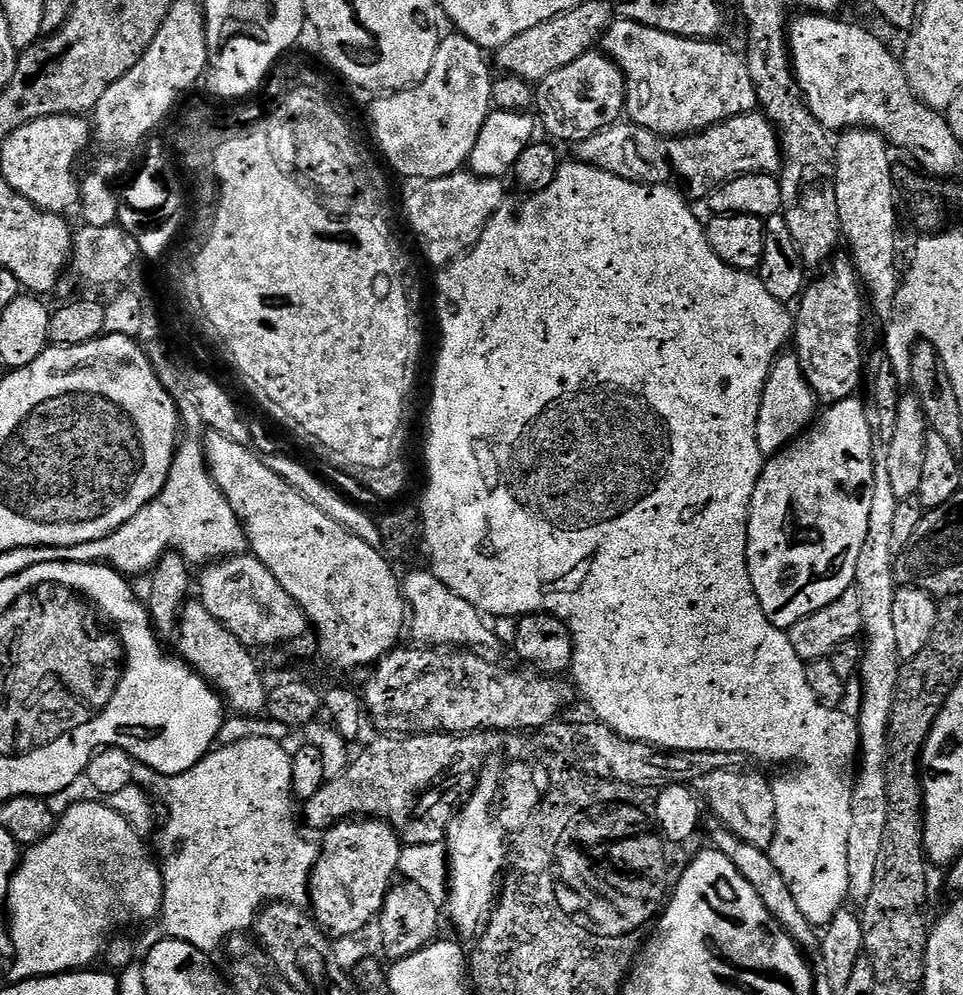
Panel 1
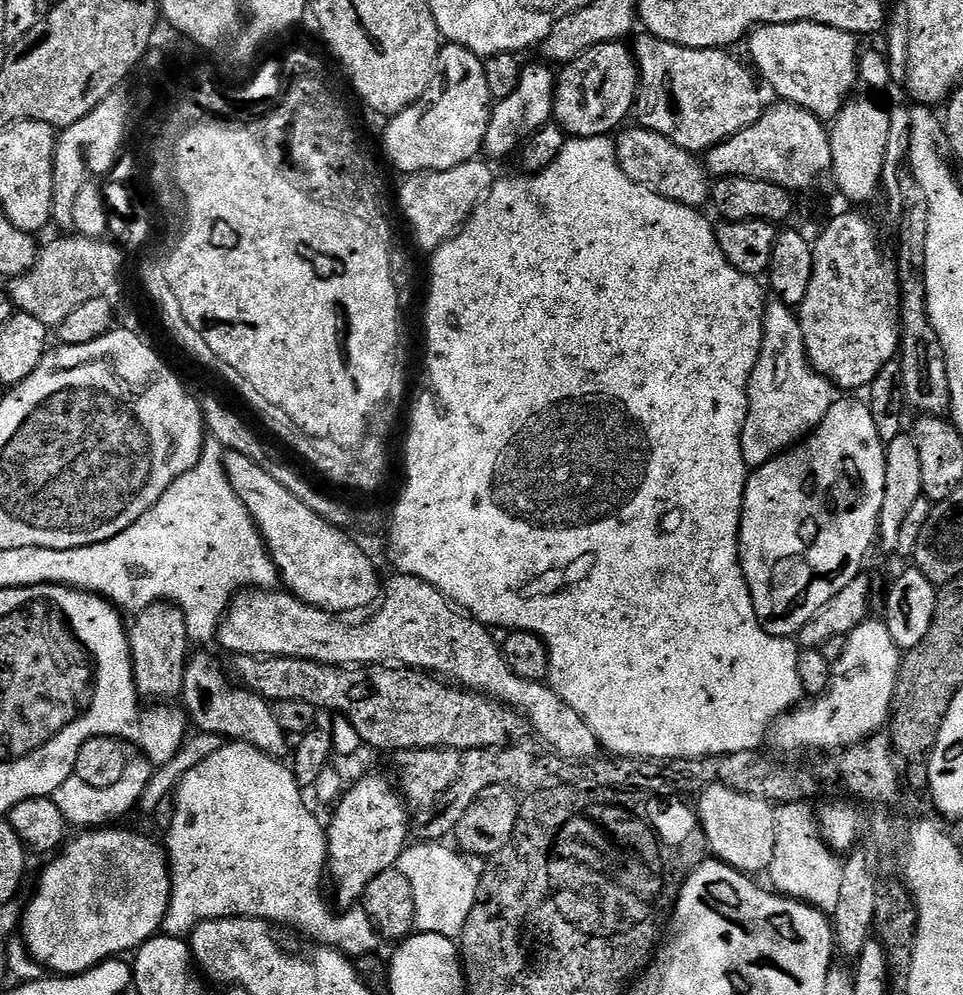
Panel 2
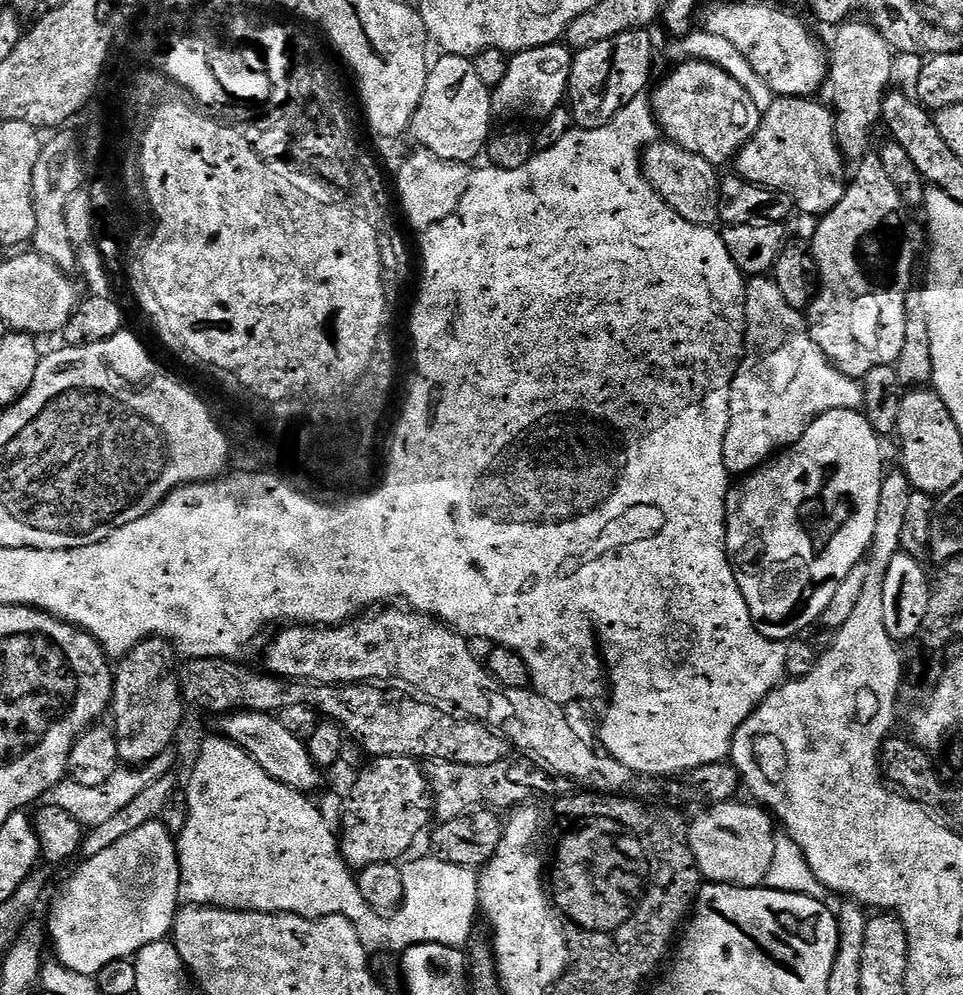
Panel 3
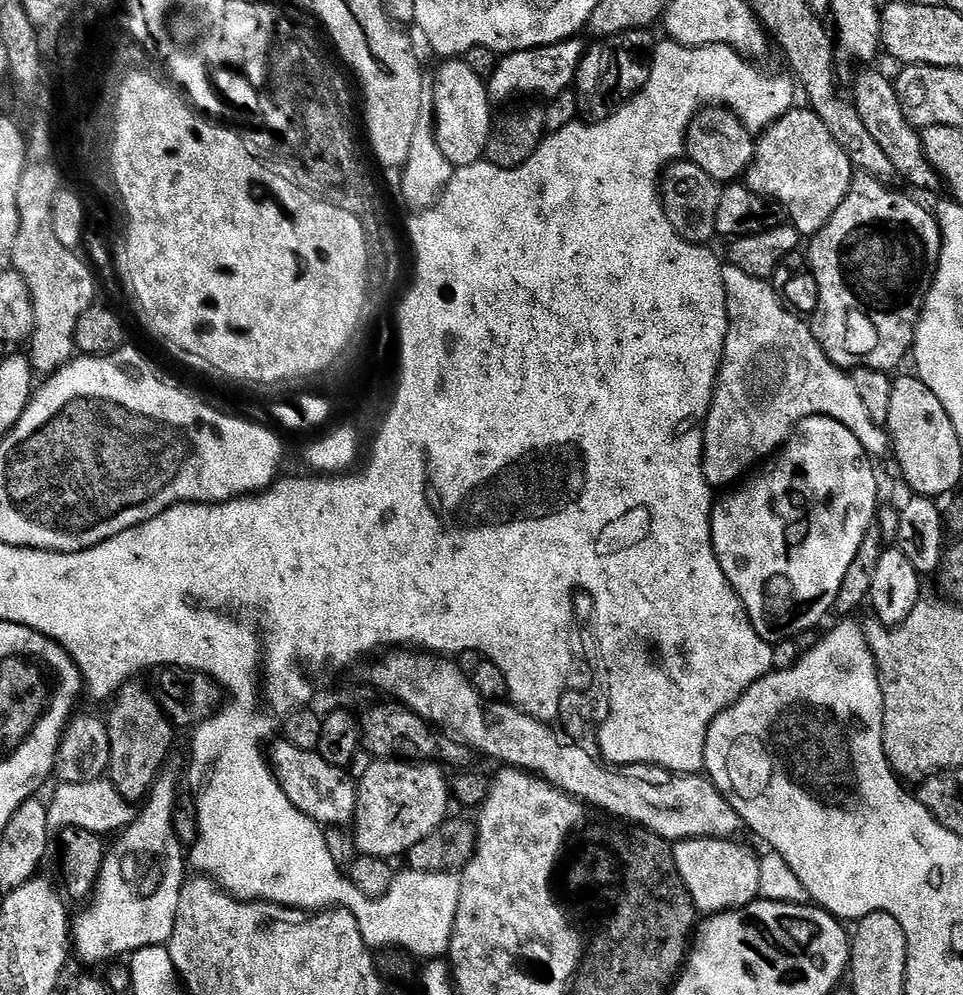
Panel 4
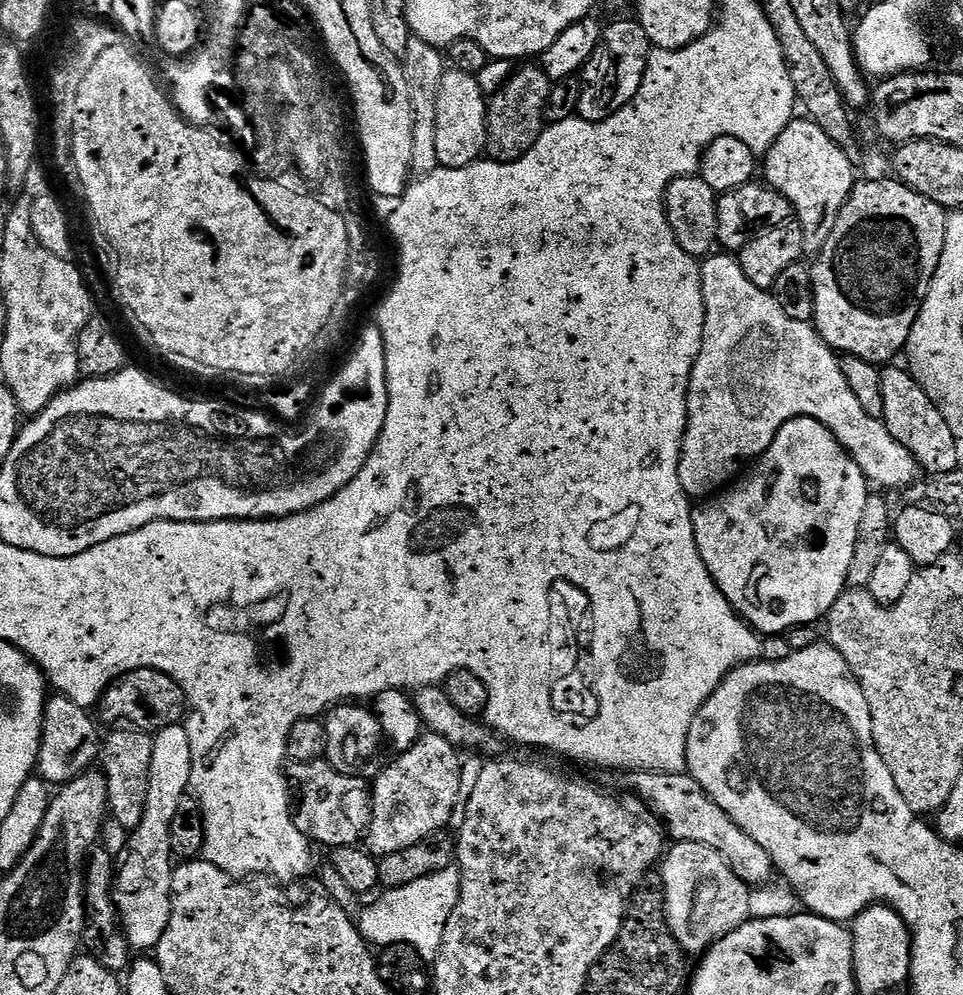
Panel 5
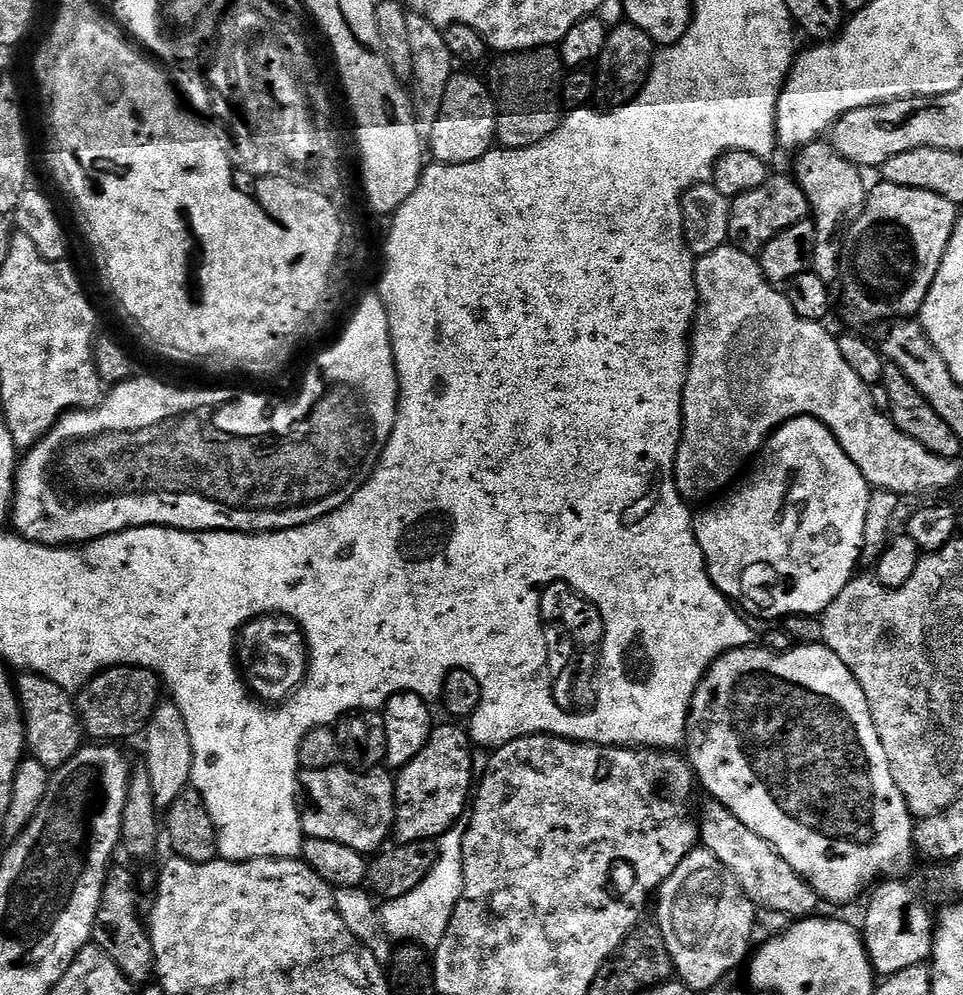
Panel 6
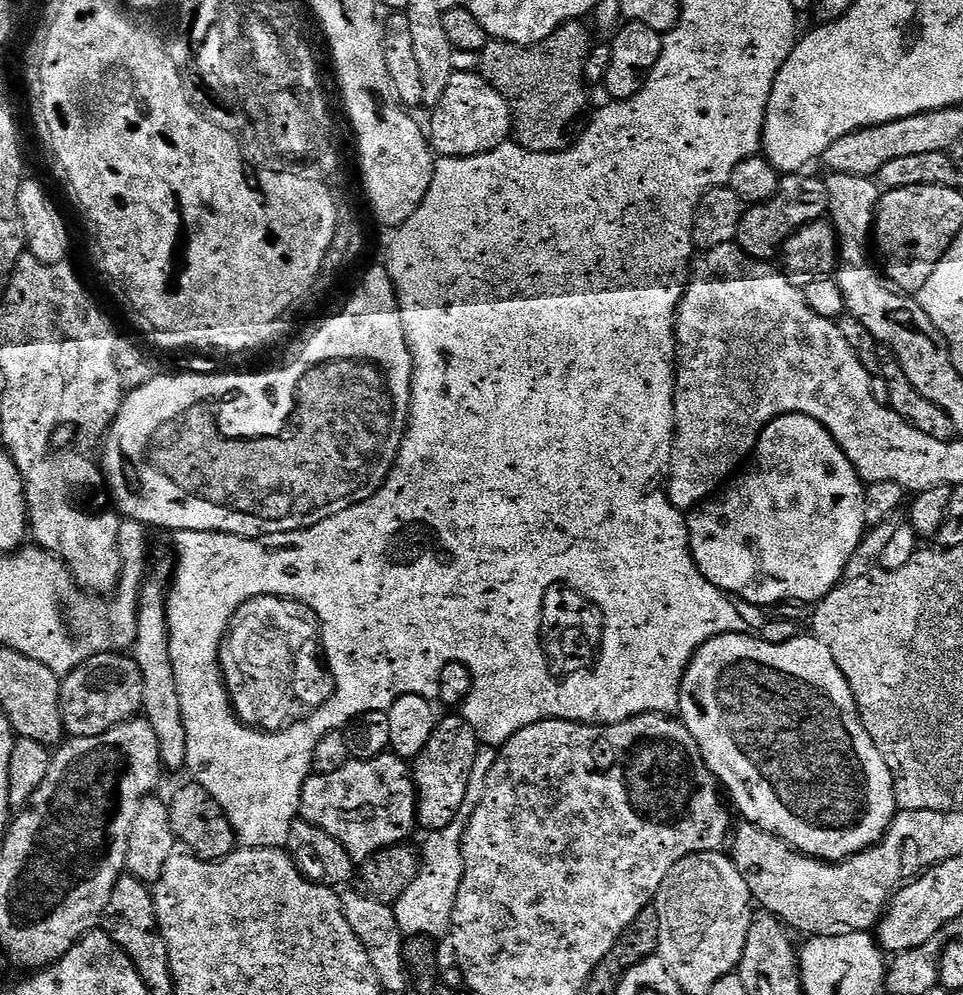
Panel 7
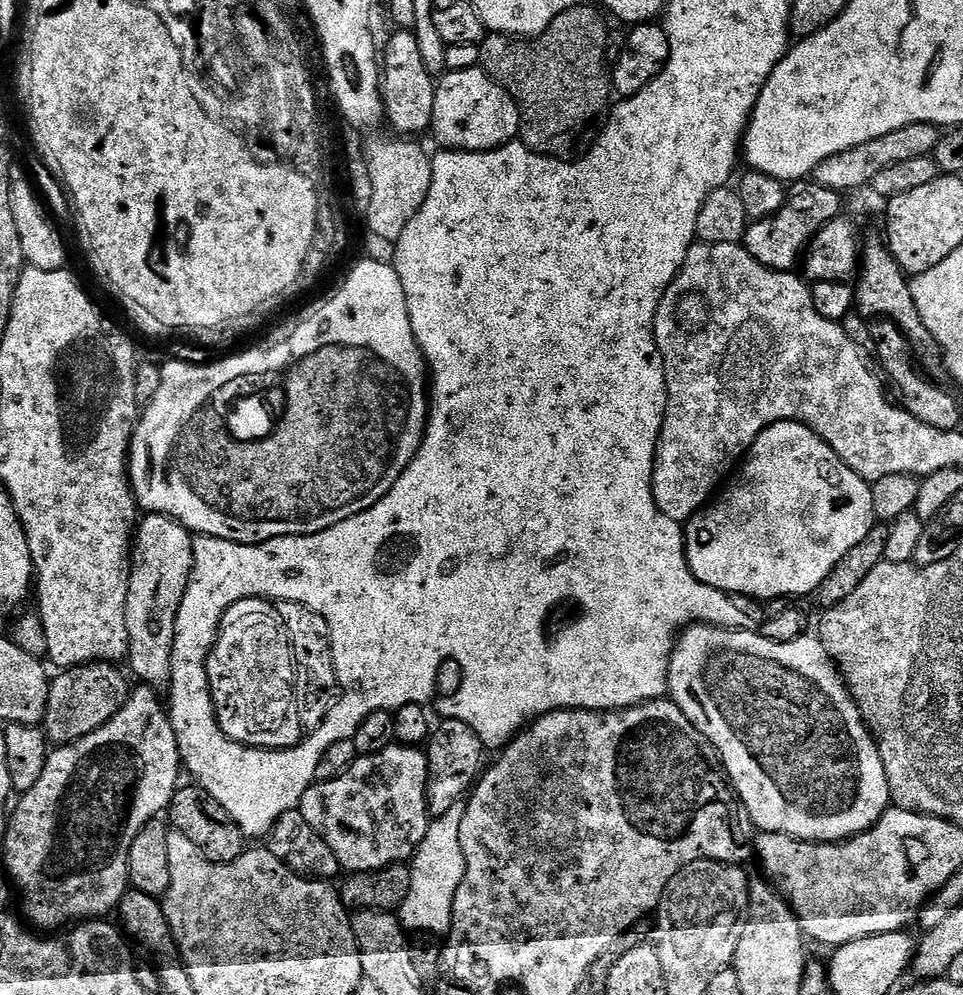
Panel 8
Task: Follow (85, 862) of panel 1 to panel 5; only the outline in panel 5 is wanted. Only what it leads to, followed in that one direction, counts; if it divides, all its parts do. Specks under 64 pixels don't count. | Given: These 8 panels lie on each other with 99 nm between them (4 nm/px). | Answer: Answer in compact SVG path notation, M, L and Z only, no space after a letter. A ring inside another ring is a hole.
M183 723L159 729L153 737L154 754L150 764L150 786L142 822L131 829L128 849L124 852L116 873L116 907L120 913L129 945L133 949L155 949L172 913L172 886L174 883L174 853L172 827L174 814L182 798L189 795L192 783L192 747L190 734Z

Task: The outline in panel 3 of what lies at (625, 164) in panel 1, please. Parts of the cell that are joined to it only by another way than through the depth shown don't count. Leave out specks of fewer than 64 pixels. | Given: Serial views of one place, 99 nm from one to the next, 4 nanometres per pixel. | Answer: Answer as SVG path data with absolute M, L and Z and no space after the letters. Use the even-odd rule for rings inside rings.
M660 138L645 148L642 167L650 186L674 211L682 214L686 222L712 226L719 221L721 177L716 176L717 169L706 162L706 158L698 158L698 154L690 154L690 150Z

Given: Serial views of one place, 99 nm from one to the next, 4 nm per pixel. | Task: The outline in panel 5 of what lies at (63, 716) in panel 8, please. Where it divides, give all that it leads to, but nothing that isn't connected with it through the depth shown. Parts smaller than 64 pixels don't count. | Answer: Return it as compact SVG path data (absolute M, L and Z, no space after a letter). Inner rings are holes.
M135 668L133 672L119 676L107 688L98 705L98 716L104 724L112 724L108 726L123 722L137 730L159 730L171 724L179 724L185 719L186 691L174 677L162 670Z

